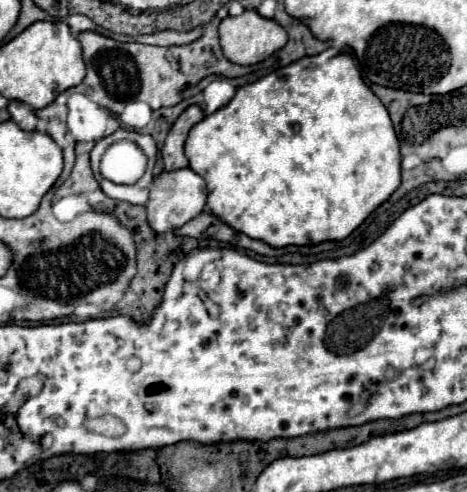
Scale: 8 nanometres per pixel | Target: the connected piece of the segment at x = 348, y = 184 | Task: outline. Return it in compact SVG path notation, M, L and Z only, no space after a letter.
M329 47L323 53L303 57L293 61L287 67L281 67L263 79L243 85L237 89L235 97L221 107L219 111L207 115L193 131L189 131L189 139L185 141L185 157L189 159L189 167L201 175L207 183L207 207L225 223L229 223L235 231L241 231L253 239L265 241L271 247L287 247L287 245L309 245L309 243L323 243L323 241L341 241L351 235L367 217L373 213L383 201L391 197L391 193L401 183L401 155L399 155L399 139L395 135L391 117L381 103L381 99L363 83L361 73L351 55L339 53L337 49Z

